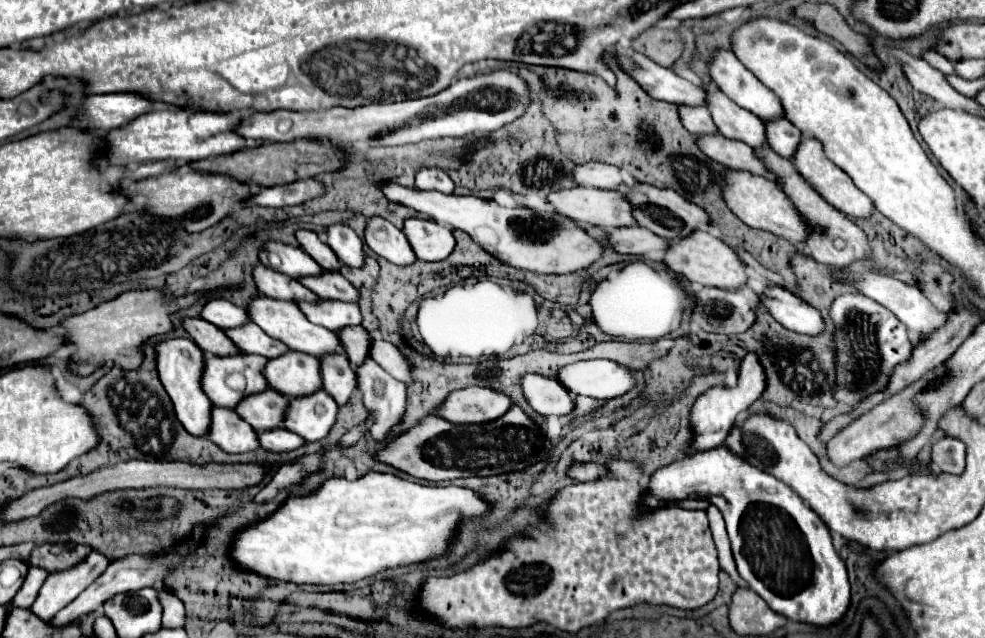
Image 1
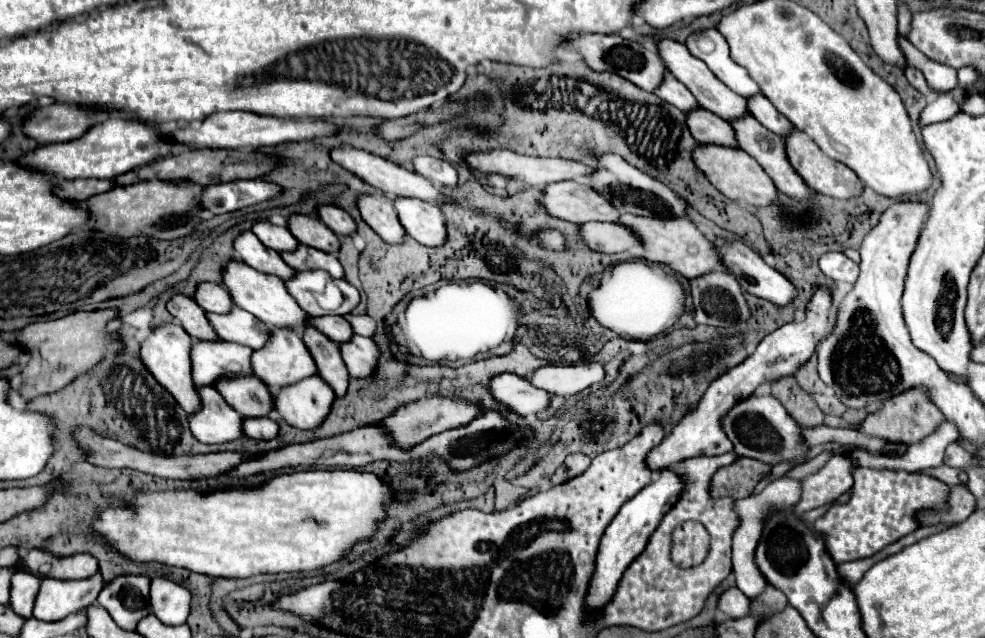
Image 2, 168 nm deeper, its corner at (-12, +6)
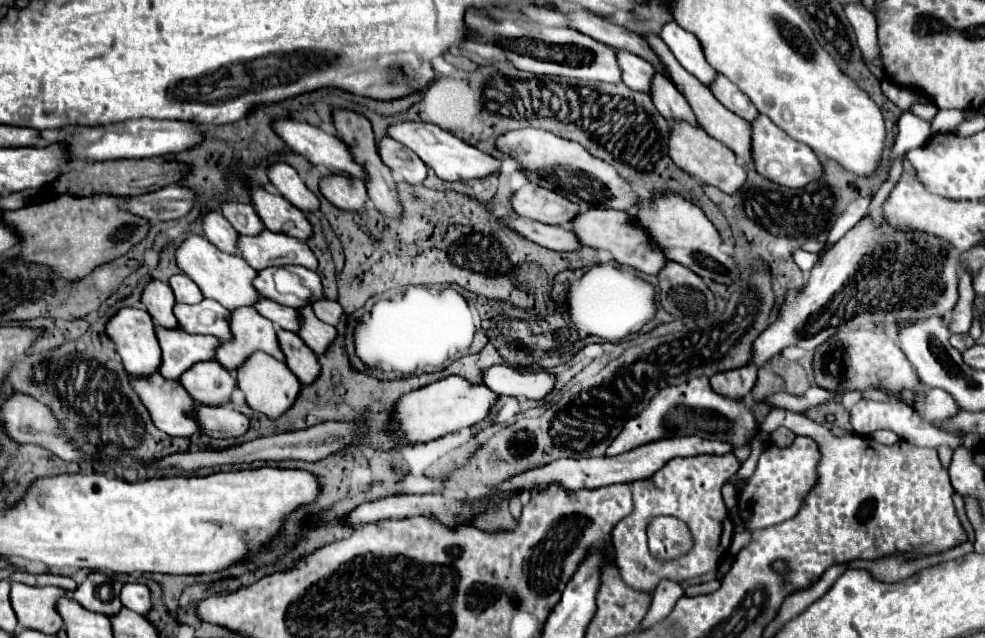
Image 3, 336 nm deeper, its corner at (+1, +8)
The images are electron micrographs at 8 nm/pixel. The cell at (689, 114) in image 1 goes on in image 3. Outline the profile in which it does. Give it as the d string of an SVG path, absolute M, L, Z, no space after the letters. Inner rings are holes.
M619 50L619 66L623 70L623 82L635 92L651 92L651 82L655 76L655 68L651 64L631 52Z

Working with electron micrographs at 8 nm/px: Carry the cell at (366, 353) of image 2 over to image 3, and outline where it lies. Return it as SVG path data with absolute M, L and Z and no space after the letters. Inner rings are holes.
M305 306L303 310L299 310L303 314L303 326L299 330L299 336L303 338L303 342L315 352L315 354L325 354L331 344L335 342L337 338L337 328L335 326L329 326L325 322L321 322L319 318L315 318L311 306Z

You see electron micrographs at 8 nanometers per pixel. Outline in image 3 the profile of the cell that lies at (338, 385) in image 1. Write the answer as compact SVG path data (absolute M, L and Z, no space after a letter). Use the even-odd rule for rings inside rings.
M279 328L277 336L279 336L281 350L287 356L285 364L293 370L293 374L299 378L301 384L305 384L305 386L313 384L321 374L321 364L319 364L315 352L309 350L309 346L295 332L287 332L287 330Z

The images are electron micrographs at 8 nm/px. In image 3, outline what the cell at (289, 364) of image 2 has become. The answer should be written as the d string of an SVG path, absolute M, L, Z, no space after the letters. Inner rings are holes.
M235 310L231 314L231 332L233 340L223 342L217 350L217 360L227 370L235 372L253 352L265 352L275 360L285 362L275 324L257 310Z

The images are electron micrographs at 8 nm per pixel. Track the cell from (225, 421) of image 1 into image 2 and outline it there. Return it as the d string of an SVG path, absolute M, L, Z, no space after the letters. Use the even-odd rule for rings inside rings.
M198 386L196 392L200 392L202 408L200 412L188 414L188 426L198 442L222 444L244 436L242 416L232 410L214 388Z

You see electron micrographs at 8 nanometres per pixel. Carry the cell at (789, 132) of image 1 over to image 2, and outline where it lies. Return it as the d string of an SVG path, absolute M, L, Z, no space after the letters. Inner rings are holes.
M756 94L756 96L748 98L748 112L764 128L768 128L770 132L774 132L778 136L786 136L792 130L792 124L784 116L780 116L780 112L772 106L772 102L762 94Z

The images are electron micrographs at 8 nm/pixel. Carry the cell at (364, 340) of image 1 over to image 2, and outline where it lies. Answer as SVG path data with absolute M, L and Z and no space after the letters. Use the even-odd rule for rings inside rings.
M322 316L322 318L312 318L312 326L328 336L334 342L348 342L352 336L350 324L342 316Z

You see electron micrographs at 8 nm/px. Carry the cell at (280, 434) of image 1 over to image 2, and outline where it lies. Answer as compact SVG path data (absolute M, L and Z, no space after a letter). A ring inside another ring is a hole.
M268 416L260 418L244 418L244 436L258 438L258 440L270 440L278 436L278 424L270 420Z

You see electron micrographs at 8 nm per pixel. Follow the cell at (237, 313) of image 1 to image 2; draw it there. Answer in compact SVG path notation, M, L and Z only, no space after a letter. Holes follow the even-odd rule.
M200 282L196 286L194 300L206 312L226 314L232 308L232 300L230 300L228 292L220 284L214 284L214 282Z

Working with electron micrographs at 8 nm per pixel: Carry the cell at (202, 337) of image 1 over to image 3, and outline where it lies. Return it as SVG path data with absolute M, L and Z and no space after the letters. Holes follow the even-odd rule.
M159 280L149 282L143 290L141 302L145 304L147 312L151 314L157 326L179 328L179 322L175 320L175 314L173 314L173 306L175 306L173 290L167 282L159 282Z

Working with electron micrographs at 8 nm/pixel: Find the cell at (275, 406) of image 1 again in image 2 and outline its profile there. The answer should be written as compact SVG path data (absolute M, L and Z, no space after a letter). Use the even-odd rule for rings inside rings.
M228 376L216 380L214 388L224 400L242 416L268 416L272 408L272 394L256 376Z

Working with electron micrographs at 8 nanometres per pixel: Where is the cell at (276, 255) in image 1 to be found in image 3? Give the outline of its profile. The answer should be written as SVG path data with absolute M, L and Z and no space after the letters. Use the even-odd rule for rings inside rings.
M225 202L221 204L221 212L223 216L231 222L231 226L239 232L239 234L247 234L247 236L257 236L265 230L259 214L255 212L255 208L251 204L241 204L241 202Z

